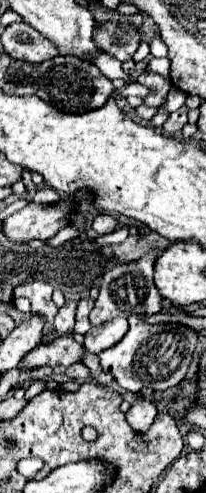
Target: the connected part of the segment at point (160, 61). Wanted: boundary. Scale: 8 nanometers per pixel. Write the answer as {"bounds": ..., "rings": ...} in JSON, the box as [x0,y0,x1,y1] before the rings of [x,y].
{"bounds":[148,58,170,78],"rings":[[[152,58],[152,60],[148,62],[148,68],[150,68],[152,72],[168,78],[168,74],[170,74],[170,60],[168,60],[168,58]]]}

